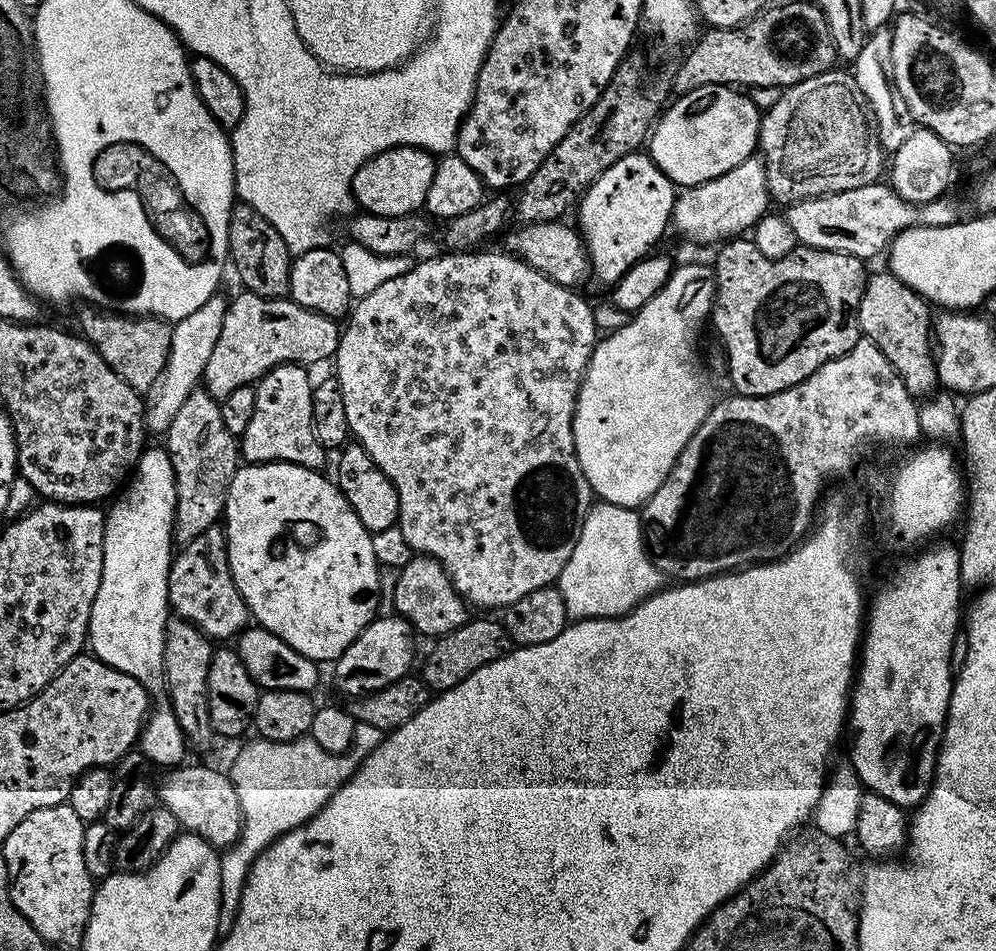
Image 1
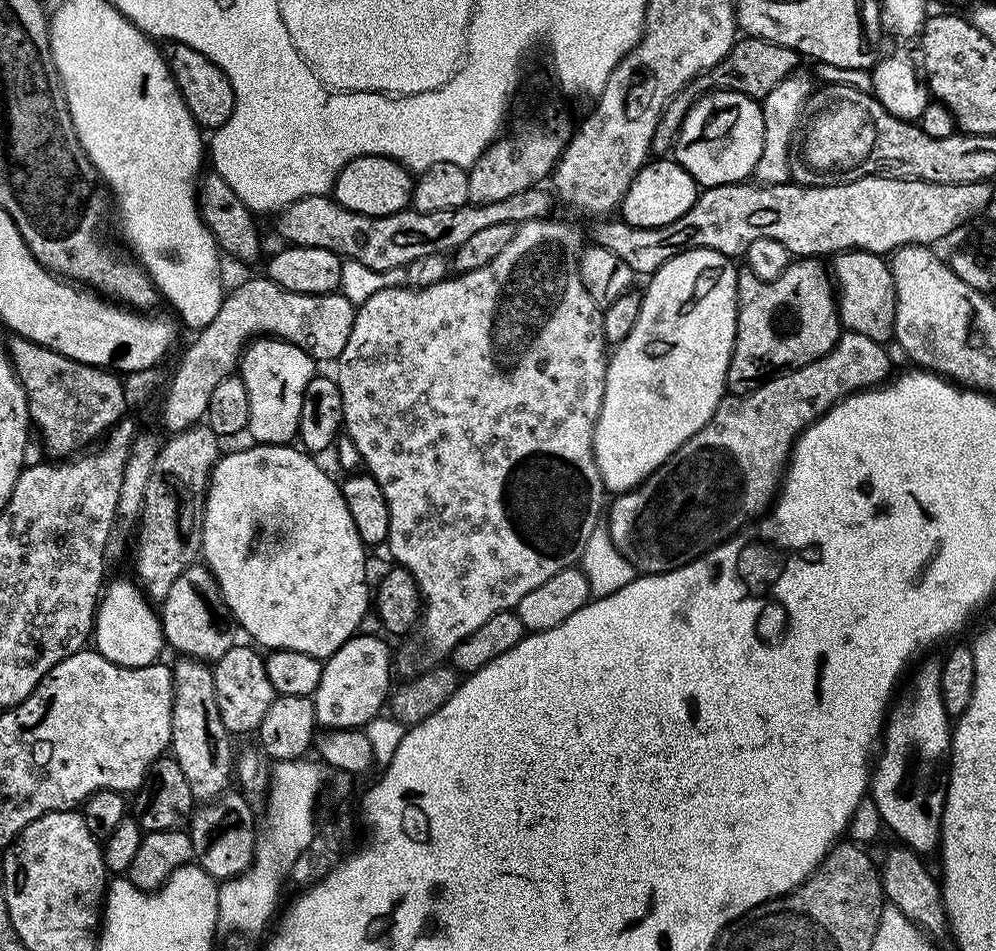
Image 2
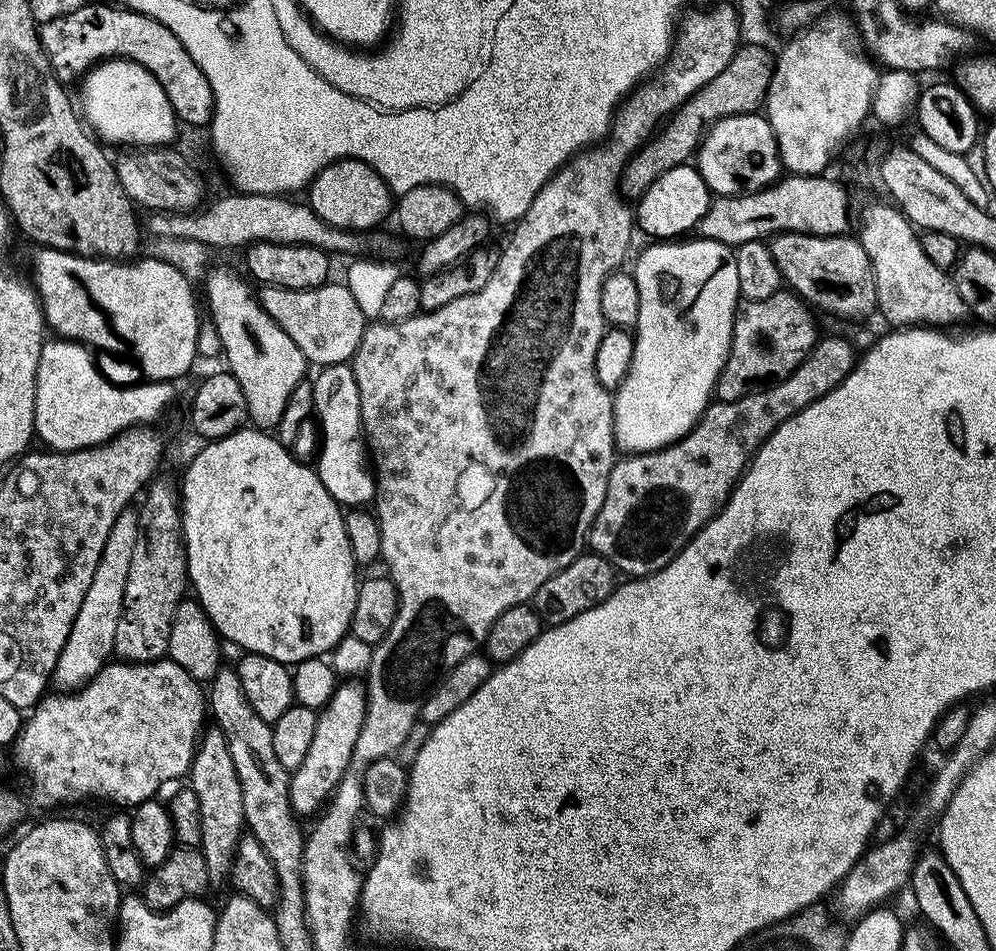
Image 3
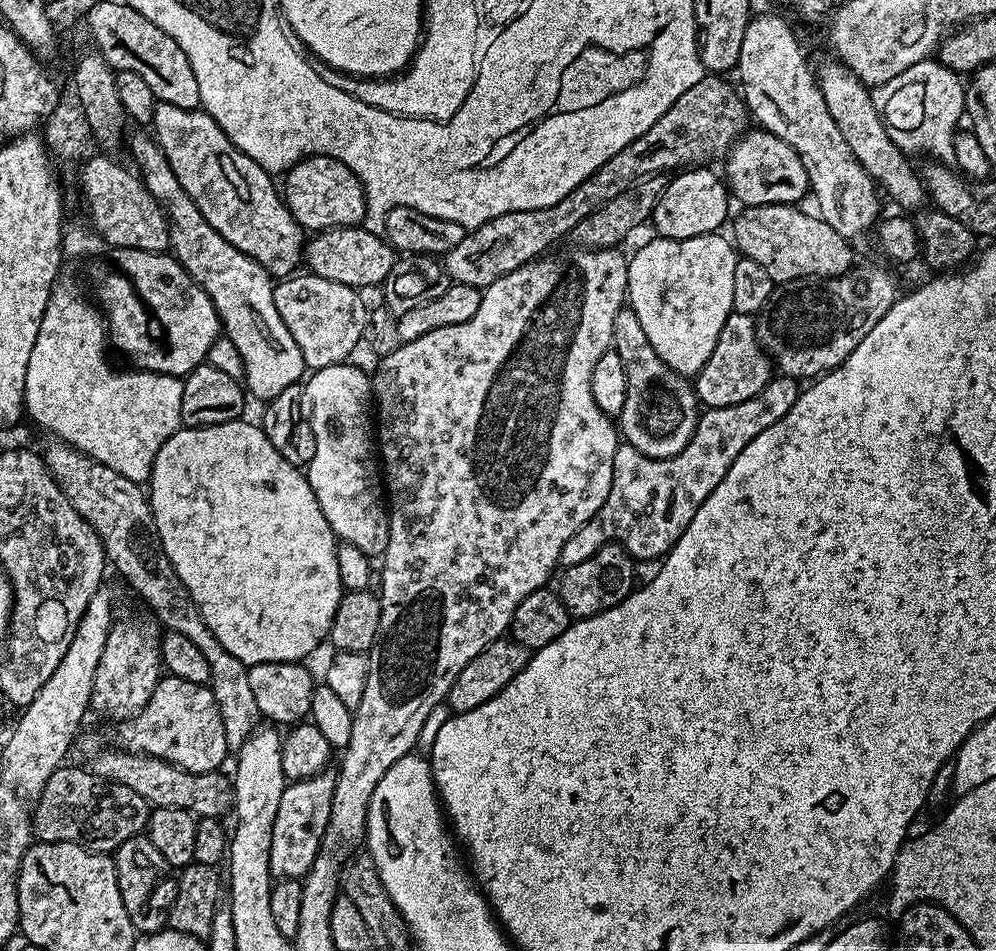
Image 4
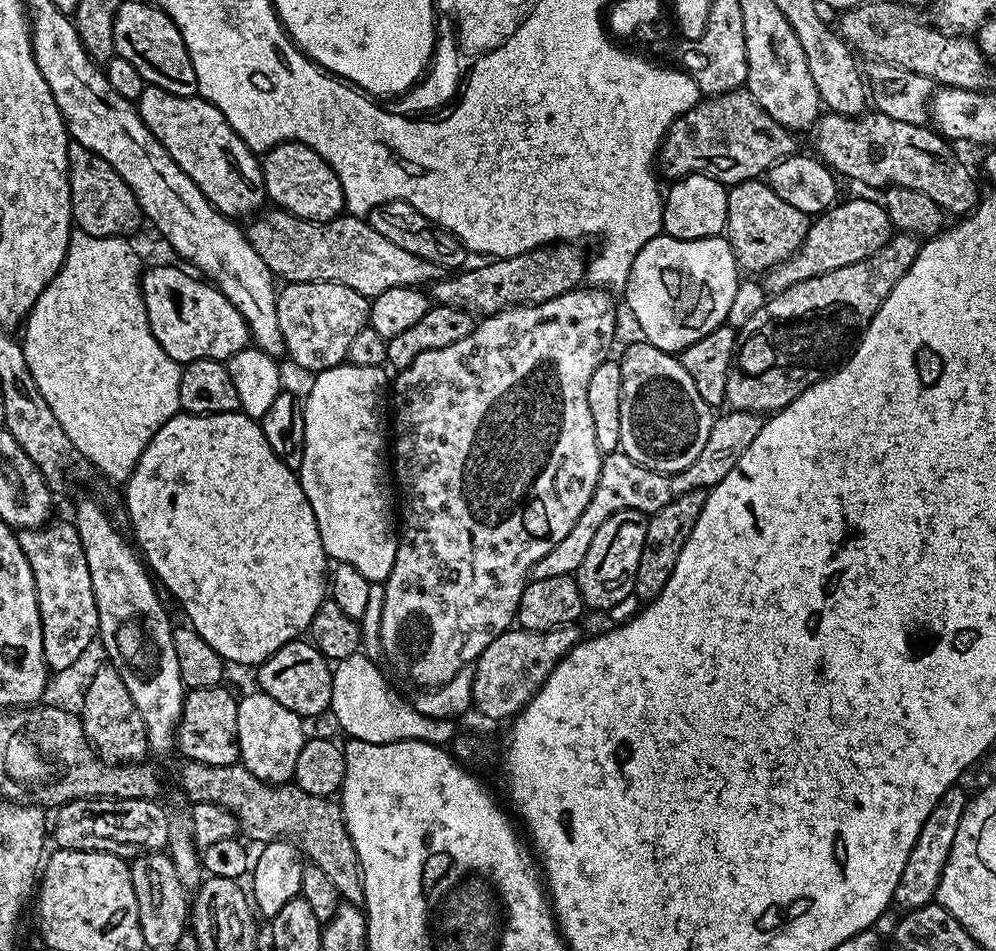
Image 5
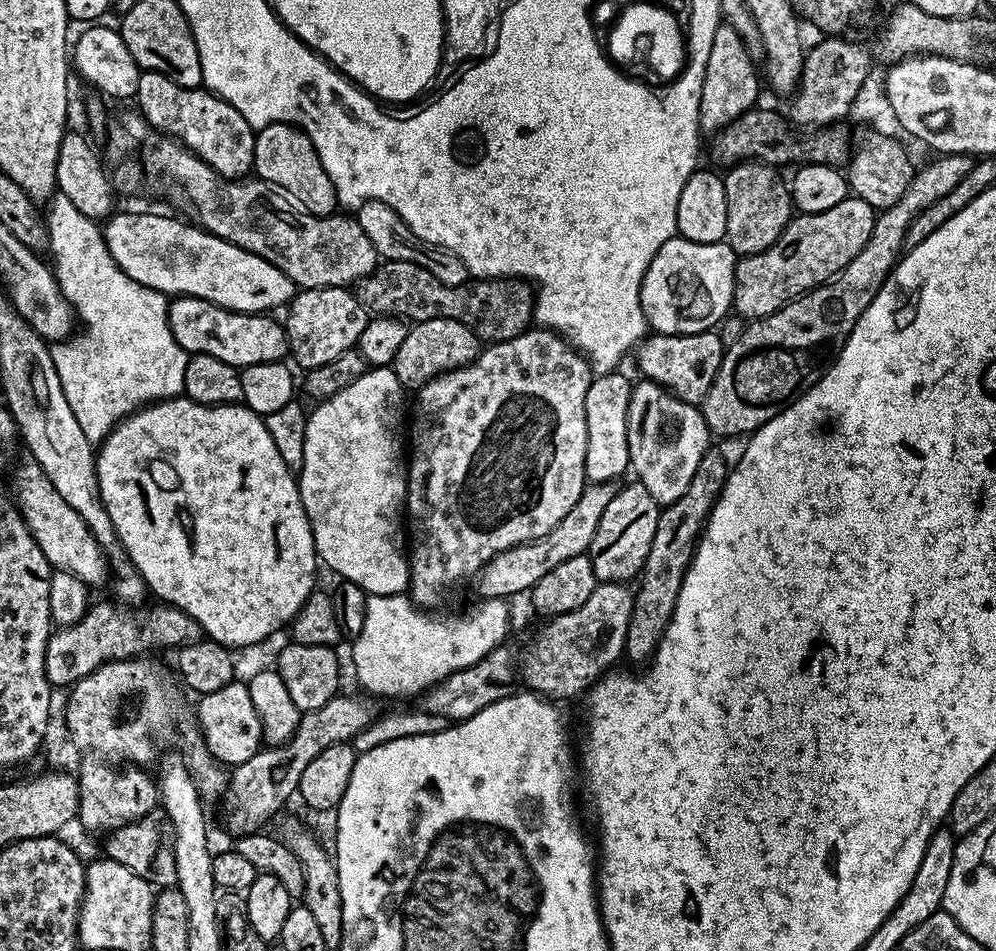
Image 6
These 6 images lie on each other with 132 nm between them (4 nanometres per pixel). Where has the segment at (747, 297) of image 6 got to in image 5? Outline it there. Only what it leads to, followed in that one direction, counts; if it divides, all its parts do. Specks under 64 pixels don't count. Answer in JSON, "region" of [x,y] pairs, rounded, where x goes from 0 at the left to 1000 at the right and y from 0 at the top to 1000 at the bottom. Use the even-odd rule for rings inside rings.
{"region":[[[883,209],[846,210],[836,215],[831,222],[822,224],[812,234],[811,245],[801,264],[766,287],[768,308],[778,309],[797,301],[797,297],[809,297],[809,292],[865,275],[890,259],[892,251],[898,247],[898,241],[887,213]]]}

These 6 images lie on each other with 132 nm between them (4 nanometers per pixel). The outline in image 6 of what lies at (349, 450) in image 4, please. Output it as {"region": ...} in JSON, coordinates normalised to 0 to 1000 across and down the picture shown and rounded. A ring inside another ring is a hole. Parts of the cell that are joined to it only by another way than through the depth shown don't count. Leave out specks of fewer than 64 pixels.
{"region":[[[373,385],[363,393],[363,397],[355,397],[347,410],[339,410],[331,419],[320,422],[317,430],[309,433],[307,444],[307,473],[305,485],[299,497],[301,510],[301,523],[303,532],[309,542],[309,548],[315,562],[317,571],[317,584],[333,601],[341,605],[342,611],[355,612],[361,619],[368,623],[370,627],[400,627],[410,618],[410,603],[412,600],[412,580],[408,575],[408,547],[407,538],[410,529],[410,497],[408,495],[408,421],[406,425],[406,409],[395,393],[393,386]]]}

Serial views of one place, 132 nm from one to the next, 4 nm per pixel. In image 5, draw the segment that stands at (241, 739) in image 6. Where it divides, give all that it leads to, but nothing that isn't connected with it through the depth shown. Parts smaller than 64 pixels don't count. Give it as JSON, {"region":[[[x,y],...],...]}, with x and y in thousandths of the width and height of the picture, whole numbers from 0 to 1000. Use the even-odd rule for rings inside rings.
{"region":[[[225,721],[192,725],[185,733],[185,746],[181,752],[181,759],[177,762],[176,785],[179,791],[181,787],[182,796],[198,799],[204,803],[214,803],[215,805],[227,805],[228,803],[238,802],[241,794],[241,785],[237,779],[237,769],[239,768],[238,739],[238,733]]]}

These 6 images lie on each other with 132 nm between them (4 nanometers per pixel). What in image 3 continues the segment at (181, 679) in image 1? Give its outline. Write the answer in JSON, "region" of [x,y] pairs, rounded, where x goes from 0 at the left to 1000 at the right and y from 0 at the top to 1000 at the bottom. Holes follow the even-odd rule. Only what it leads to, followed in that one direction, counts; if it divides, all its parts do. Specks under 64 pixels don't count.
{"region":[[[218,763],[206,764],[193,807],[189,809],[188,823],[199,835],[199,852],[203,852],[203,885],[200,893],[207,902],[210,931],[230,928],[233,919],[233,903],[237,901],[237,891],[241,880],[246,878],[247,868],[244,858],[243,825],[235,808],[224,770]]]}

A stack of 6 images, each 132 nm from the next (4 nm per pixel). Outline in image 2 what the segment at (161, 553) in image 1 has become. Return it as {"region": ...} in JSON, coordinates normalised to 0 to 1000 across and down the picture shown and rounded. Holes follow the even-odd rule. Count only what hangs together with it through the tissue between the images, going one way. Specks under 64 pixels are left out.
{"region":[[[136,609],[116,610],[103,619],[100,634],[96,641],[94,653],[94,681],[110,696],[128,702],[151,700],[162,693],[161,685],[166,685],[165,664],[161,660],[161,650],[158,640],[154,638],[148,627],[145,626],[140,613]]]}

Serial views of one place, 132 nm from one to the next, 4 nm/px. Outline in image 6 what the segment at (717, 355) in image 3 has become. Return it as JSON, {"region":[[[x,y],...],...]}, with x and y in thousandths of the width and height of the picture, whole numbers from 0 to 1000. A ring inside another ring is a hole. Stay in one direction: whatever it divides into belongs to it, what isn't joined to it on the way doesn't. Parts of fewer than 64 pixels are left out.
{"region":[[[686,250],[668,254],[645,292],[643,317],[650,344],[664,353],[718,346],[735,324],[740,272],[739,265],[729,254],[702,257]]]}

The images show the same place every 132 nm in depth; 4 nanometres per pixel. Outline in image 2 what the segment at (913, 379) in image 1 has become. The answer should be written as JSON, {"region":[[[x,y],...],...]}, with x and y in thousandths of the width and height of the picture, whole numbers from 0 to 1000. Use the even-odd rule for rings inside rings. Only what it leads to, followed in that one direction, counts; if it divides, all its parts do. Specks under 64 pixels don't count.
{"region":[[[878,265],[838,266],[833,286],[841,304],[841,327],[844,342],[850,348],[869,351],[885,360],[897,356],[898,326],[900,325],[900,306],[893,274],[887,268]]]}

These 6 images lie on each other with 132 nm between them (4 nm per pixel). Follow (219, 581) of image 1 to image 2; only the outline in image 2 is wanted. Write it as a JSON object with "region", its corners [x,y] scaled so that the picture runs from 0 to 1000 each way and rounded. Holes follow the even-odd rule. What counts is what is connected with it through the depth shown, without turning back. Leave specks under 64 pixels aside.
{"region":[[[192,593],[171,616],[171,625],[159,639],[161,660],[165,664],[165,676],[181,690],[194,690],[196,694],[215,696],[239,676],[238,657],[232,641],[227,637],[219,612],[208,593]]]}

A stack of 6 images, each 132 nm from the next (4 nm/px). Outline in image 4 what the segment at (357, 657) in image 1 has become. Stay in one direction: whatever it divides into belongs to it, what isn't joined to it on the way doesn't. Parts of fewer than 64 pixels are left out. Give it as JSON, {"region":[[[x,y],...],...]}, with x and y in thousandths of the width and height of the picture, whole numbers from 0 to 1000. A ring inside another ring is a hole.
{"region":[[[324,810],[317,816],[290,823],[286,828],[271,881],[271,911],[274,922],[304,923],[309,920],[325,885],[336,825],[337,812]]]}

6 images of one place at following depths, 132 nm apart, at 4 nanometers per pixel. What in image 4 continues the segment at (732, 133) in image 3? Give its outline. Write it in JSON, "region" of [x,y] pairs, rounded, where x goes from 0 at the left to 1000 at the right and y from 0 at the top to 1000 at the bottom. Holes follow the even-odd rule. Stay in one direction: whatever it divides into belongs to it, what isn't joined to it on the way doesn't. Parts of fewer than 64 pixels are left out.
{"region":[[[766,137],[748,138],[735,154],[729,165],[731,185],[729,193],[734,205],[744,211],[744,216],[753,215],[797,215],[802,216],[806,206],[812,205],[809,175],[805,175],[805,166],[797,162],[785,145]]]}

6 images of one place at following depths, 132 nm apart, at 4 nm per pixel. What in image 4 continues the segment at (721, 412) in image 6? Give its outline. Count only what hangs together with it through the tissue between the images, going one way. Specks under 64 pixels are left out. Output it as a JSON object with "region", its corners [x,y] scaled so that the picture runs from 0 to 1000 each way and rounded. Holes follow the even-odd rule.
{"region":[[[859,280],[846,290],[794,294],[776,302],[769,322],[758,333],[759,353],[782,394],[807,402],[849,381],[901,314],[895,292],[884,282]]]}

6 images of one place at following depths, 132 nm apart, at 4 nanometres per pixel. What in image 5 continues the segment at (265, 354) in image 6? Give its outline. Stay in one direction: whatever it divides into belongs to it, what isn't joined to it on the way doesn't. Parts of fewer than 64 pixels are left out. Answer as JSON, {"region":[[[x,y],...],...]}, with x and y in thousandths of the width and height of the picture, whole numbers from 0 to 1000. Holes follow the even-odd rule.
{"region":[[[157,278],[142,289],[141,303],[145,307],[145,321],[155,355],[159,355],[159,364],[163,364],[179,384],[196,379],[227,381],[239,372],[239,368],[250,365],[251,350],[247,339],[220,303],[189,286],[173,278]]]}

